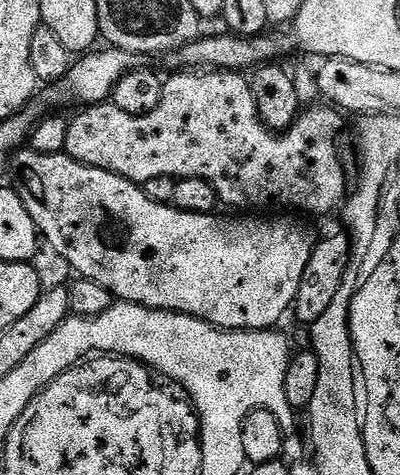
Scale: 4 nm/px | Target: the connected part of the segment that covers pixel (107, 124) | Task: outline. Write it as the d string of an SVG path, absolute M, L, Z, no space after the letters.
M219 69L216 71L177 71L173 78L168 78L163 87L163 103L159 103L159 107L155 107L155 111L151 111L151 115L127 115L127 111L119 111L119 107L112 103L102 103L100 105L90 105L82 108L77 118L72 118L69 124L69 138L65 144L64 152L71 158L84 165L90 165L96 169L103 171L111 171L115 175L119 175L123 179L134 183L144 183L154 181L160 177L171 177L180 179L203 179L209 181L217 192L220 204L234 205L237 211L265 211L268 205L274 205L277 211L293 211L289 209L298 209L301 213L314 213L317 217L325 217L328 213L333 213L342 208L347 200L347 194L351 189L351 181L349 185L349 177L345 174L345 165L341 162L341 153L337 150L337 136L344 127L346 118L342 116L336 108L330 107L328 104L321 103L318 109L306 108L301 116L297 118L297 122L287 130L286 133L276 134L273 130L266 127L261 122L261 116L255 105L255 95L253 87L248 76L242 75L237 71L227 69Z

